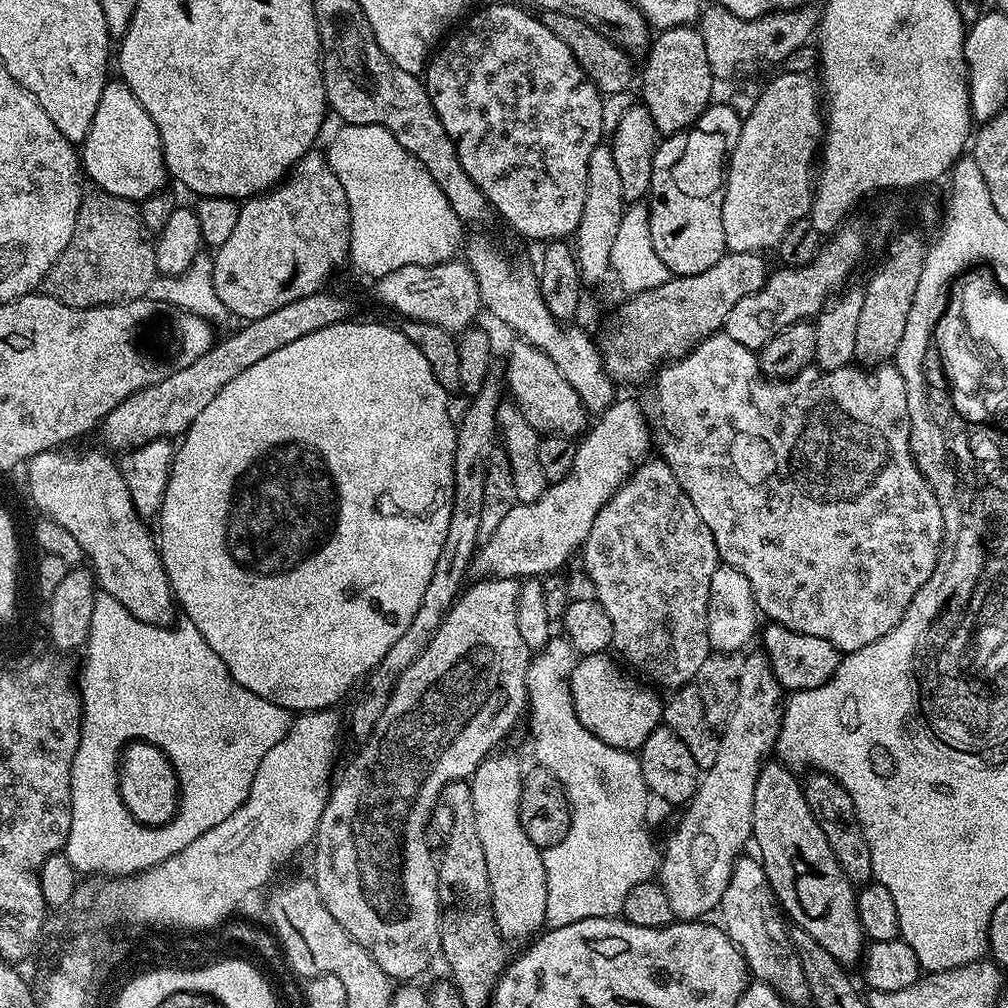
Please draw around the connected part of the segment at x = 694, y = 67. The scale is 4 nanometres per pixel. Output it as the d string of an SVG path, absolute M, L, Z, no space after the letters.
M683 24L657 31L646 55L644 73L641 76L639 73L638 80L644 83L640 88L644 95L642 102L650 110L650 118L654 118L657 133L667 138L676 132L685 132L714 100L714 77L710 62L706 62L706 46L699 27Z

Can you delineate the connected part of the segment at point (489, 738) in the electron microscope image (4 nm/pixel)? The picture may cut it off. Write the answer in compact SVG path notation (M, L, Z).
M480 578L475 581L477 584L469 583L460 592L458 599L448 609L448 615L438 626L438 630L432 633L432 640L428 644L427 650L414 663L400 675L400 679L392 685L391 692L388 693L388 701L382 710L382 714L376 719L376 725L372 731L367 733L364 745L360 748L360 753L348 764L348 769L344 772L344 777L340 781L337 779L331 785L328 793L328 805L322 810L322 818L316 827L314 837L314 849L316 848L316 889L330 914L334 914L334 922L358 942L358 946L365 948L378 962L378 966L393 981L412 982L415 976L420 976L432 964L432 959L441 955L440 946L440 902L439 902L439 882L437 880L437 861L432 858L432 852L428 849L428 840L424 837L424 830L429 827L429 820L432 816L432 808L440 803L442 788L451 780L468 780L476 772L476 768L487 760L492 748L516 723L520 720L520 715L525 715L528 707L528 687L526 686L526 674L528 673L528 661L530 659L530 649L526 642L522 642L522 634L518 631L518 594L520 584L515 579L498 580L495 578Z

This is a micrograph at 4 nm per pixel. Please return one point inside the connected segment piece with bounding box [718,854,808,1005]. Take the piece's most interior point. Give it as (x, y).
(749, 914)

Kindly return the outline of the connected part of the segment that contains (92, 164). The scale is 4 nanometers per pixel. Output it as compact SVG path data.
M123 82L105 83L102 98L98 98L98 110L94 110L94 122L90 122L90 134L86 134L82 145L82 172L85 177L92 179L95 187L106 190L118 198L126 198L133 202L145 200L156 192L165 191L169 183L168 168L164 165L164 151L158 134L158 126L146 114L142 102L134 98L131 90Z

